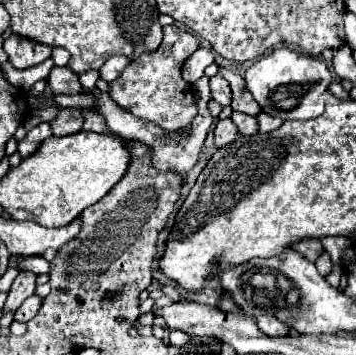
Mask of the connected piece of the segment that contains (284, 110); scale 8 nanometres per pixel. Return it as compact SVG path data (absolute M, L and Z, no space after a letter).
M287 47L257 59L245 73L245 83L265 113L285 119L313 119L323 113L323 93L333 81L331 71L319 57L295 53Z

